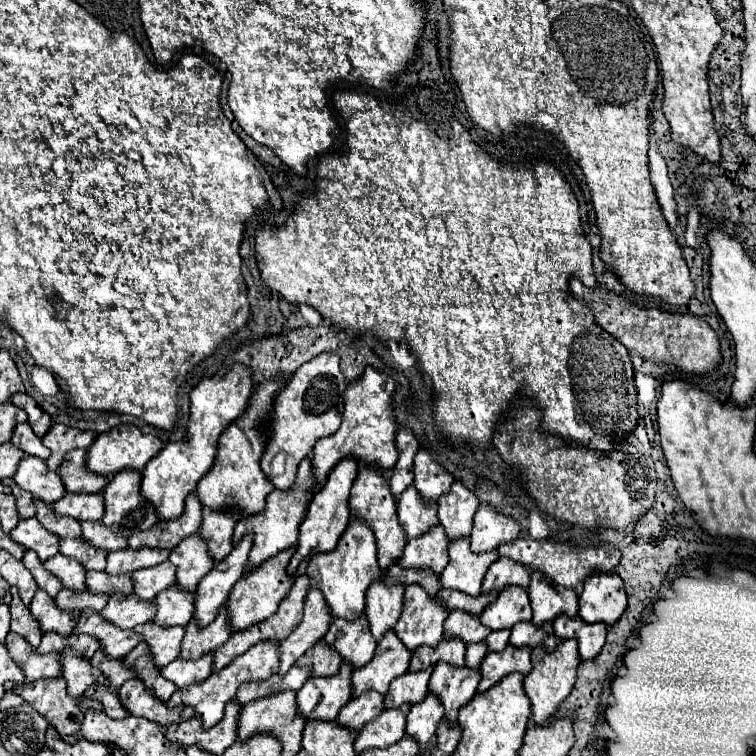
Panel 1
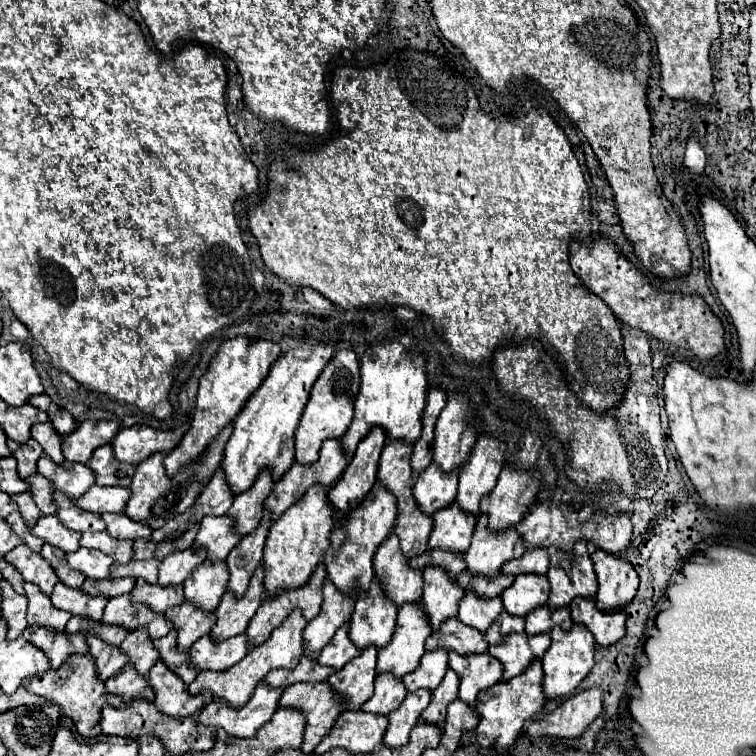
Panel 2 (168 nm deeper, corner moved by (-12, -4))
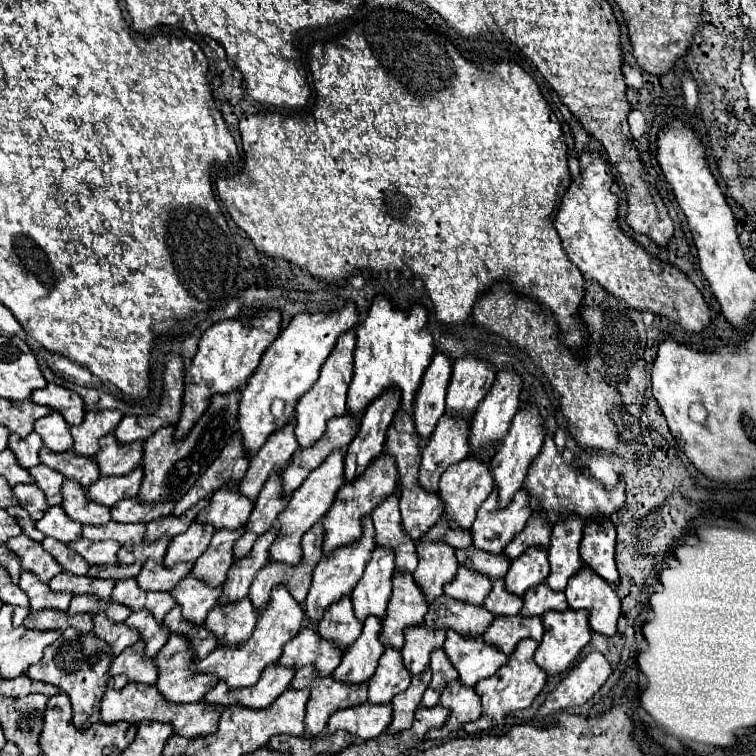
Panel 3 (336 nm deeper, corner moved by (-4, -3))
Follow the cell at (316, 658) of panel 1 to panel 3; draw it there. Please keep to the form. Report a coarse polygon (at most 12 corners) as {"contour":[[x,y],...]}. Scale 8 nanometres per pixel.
{"contour":[[350,595],[324,611],[318,633],[350,647],[362,633]]}

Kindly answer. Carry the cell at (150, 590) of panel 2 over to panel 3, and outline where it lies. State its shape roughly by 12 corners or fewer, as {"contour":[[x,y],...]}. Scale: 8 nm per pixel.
{"contour":[[144,563],[138,585],[144,591],[172,591],[192,563],[164,567]]}

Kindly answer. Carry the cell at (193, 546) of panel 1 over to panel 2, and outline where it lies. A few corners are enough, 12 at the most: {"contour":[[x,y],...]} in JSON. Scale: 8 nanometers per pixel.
{"contour":[[206,516],[194,550],[206,550],[208,562],[224,562],[240,542],[230,516]]}

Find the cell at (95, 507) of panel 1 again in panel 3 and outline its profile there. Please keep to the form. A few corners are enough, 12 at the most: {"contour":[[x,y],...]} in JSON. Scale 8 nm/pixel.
{"contour":[[140,467],[122,477],[100,477],[88,499],[112,507],[140,491]]}

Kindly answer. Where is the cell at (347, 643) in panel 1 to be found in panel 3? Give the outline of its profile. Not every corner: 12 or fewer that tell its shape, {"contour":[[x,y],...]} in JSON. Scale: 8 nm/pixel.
{"contour":[[376,547],[352,591],[354,613],[386,615],[392,551]]}

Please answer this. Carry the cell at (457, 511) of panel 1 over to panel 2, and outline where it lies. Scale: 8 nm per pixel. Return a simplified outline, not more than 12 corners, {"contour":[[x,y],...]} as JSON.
{"contour":[[478,438],[460,470],[456,504],[480,514],[498,480],[504,446]]}

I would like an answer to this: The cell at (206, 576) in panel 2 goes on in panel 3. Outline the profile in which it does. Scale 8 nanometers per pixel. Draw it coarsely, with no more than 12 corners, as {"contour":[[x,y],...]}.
{"contour":[[216,531],[194,563],[196,575],[222,585],[234,563],[232,547],[242,533]]}

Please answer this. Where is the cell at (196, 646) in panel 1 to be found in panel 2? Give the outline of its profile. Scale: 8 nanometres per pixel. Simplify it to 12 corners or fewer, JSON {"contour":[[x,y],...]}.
{"contour":[[262,568],[236,600],[226,592],[216,608],[214,642],[242,634],[262,604]]}

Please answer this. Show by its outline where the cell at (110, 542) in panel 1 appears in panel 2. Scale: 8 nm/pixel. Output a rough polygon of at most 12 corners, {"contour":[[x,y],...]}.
{"contour":[[104,514],[116,540],[150,540],[152,530],[124,514]]}

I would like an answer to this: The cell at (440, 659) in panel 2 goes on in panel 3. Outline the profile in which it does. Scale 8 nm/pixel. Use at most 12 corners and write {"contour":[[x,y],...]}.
{"contour":[[426,625],[404,631],[402,657],[412,675],[424,673],[446,629]]}

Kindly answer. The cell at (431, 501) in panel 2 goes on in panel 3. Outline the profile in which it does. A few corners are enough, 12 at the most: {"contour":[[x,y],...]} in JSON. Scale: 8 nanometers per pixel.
{"contour":[[440,417],[422,451],[420,485],[436,491],[468,457],[468,427]]}

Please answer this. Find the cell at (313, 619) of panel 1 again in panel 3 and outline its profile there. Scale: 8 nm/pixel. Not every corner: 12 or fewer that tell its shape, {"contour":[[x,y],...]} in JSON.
{"contour":[[372,517],[352,547],[322,557],[304,601],[310,621],[352,593],[372,557]]}

